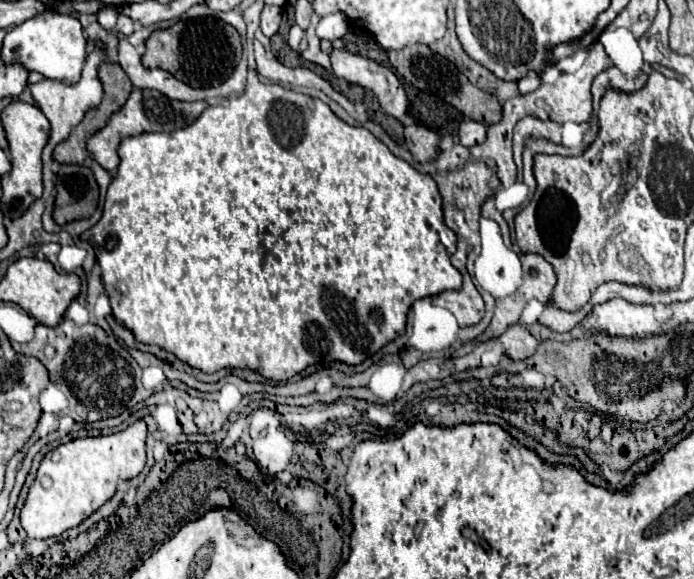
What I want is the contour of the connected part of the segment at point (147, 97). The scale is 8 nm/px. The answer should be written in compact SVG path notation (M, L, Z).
M134 88L128 102L124 104L124 108L120 108L116 114L112 114L110 122L98 134L94 134L88 140L88 150L92 152L94 160L102 168L106 168L108 172L114 172L120 164L118 146L124 138L138 136L138 134L144 134L144 132L174 132L174 130L186 128L206 108L208 108L208 102L178 102L178 100L168 100L164 94L160 94L156 90L138 90L138 88Z

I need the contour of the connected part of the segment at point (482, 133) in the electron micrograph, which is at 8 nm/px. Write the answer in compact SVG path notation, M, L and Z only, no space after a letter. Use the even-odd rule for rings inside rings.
M464 120L460 124L460 130L458 130L458 136L460 136L460 144L464 146L476 146L476 144L482 144L486 140L486 126L480 124L480 122L474 122L474 120Z

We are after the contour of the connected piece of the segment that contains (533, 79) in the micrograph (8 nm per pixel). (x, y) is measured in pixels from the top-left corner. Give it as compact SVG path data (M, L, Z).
M530 72L524 80L518 80L518 88L520 88L520 94L528 94L528 92L534 92L538 86L542 84L540 76L536 76L534 72Z

